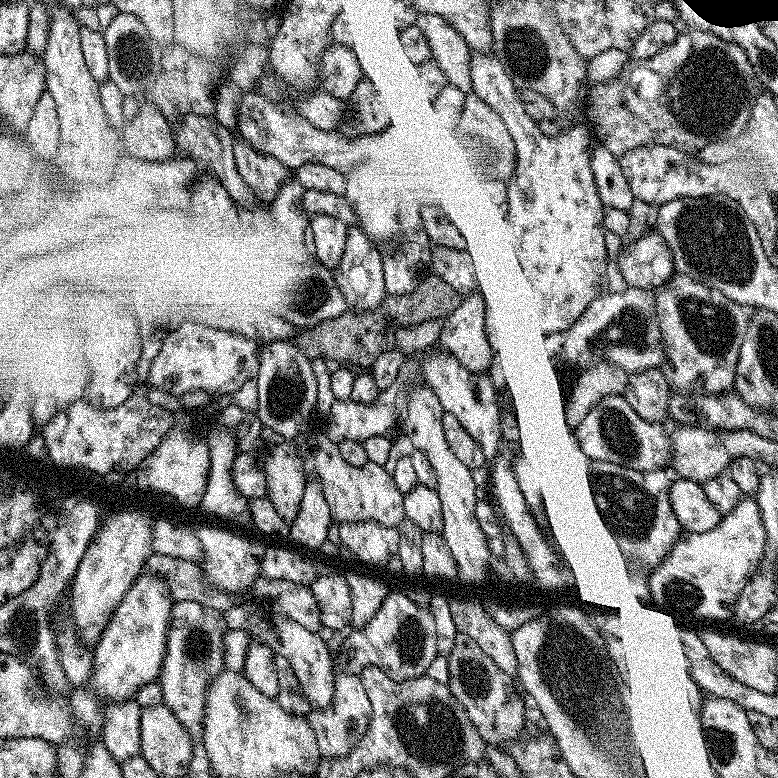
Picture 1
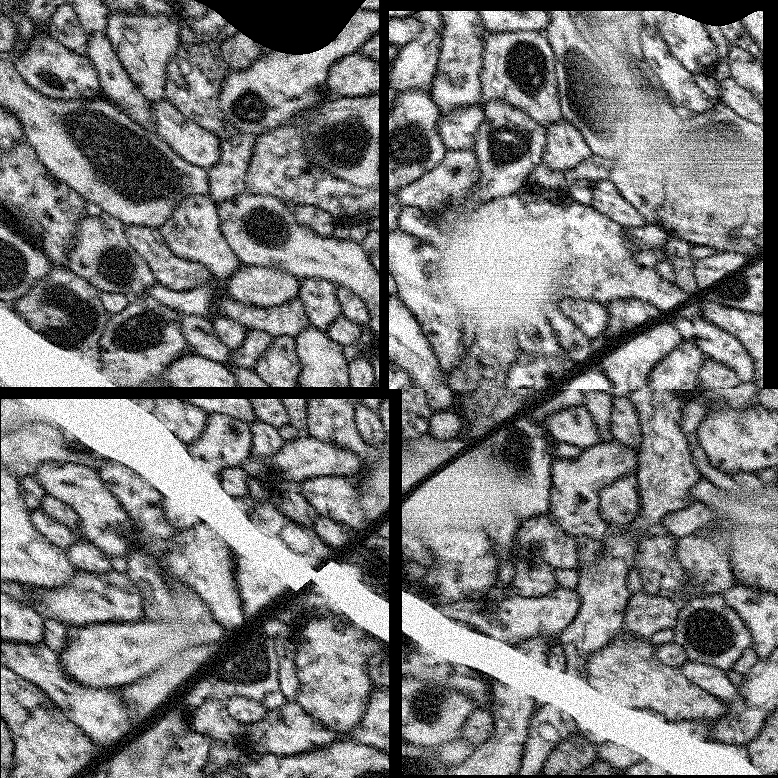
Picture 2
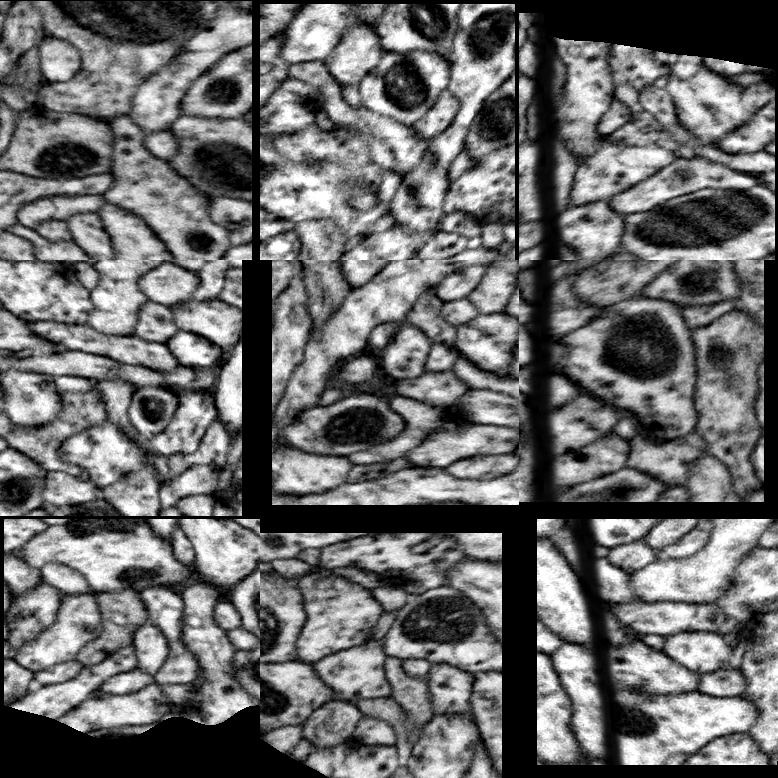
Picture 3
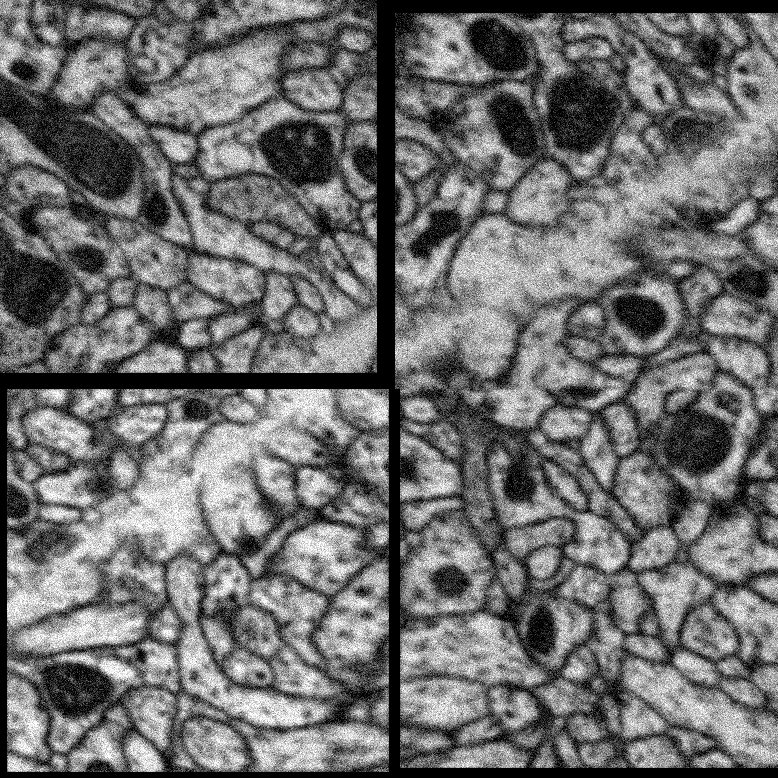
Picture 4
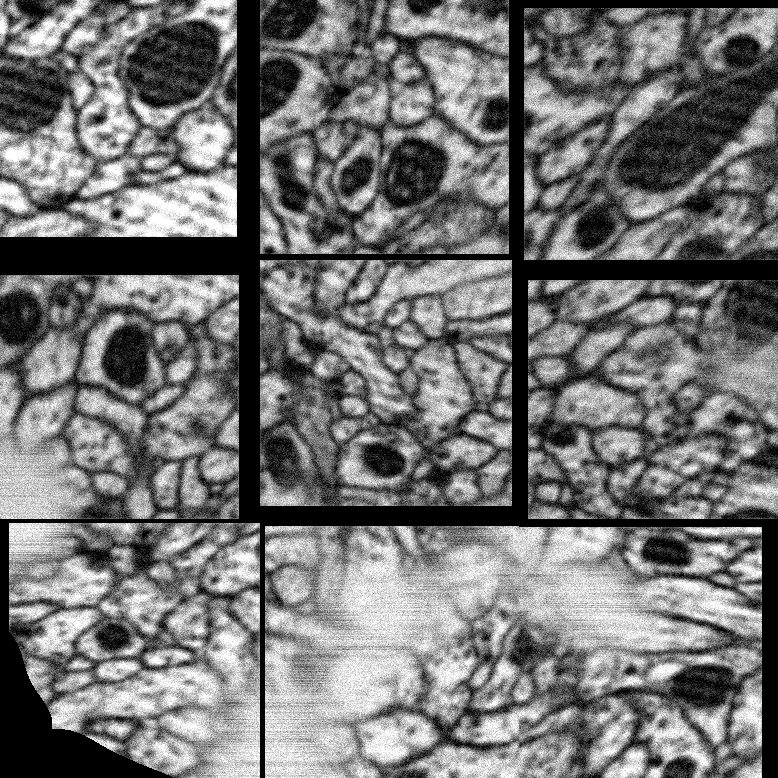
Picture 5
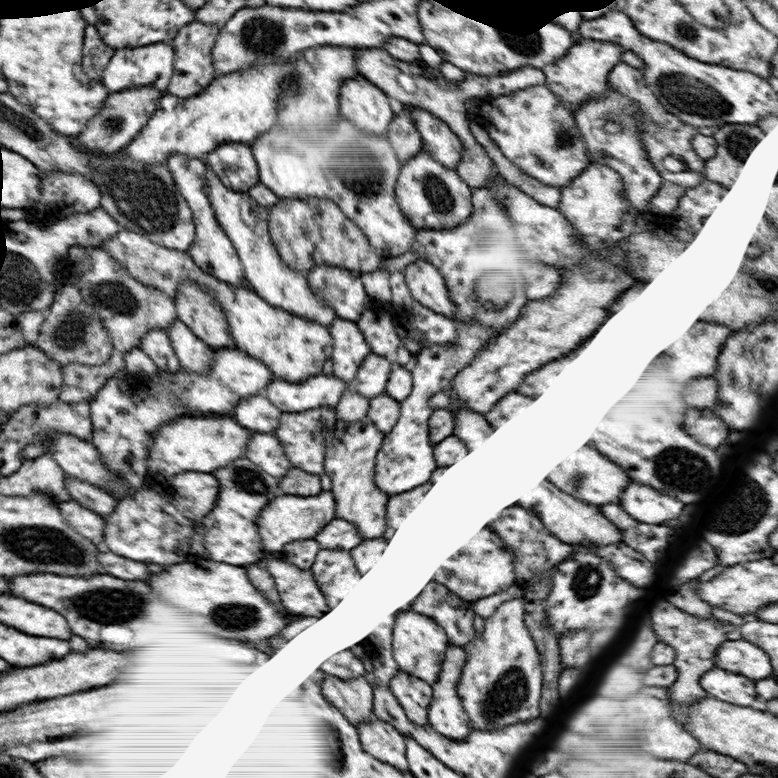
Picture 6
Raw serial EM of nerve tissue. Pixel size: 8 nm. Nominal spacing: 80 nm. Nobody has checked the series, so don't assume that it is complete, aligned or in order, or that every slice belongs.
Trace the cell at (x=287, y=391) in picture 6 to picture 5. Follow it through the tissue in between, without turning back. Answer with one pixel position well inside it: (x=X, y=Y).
(x=497, y=346)

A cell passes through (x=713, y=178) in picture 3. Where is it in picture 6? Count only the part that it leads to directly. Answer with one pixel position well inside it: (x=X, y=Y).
(x=238, y=167)

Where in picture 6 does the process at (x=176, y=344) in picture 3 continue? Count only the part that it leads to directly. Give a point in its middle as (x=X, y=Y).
(x=646, y=505)

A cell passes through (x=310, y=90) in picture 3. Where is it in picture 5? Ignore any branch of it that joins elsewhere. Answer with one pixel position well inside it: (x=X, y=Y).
(x=110, y=176)

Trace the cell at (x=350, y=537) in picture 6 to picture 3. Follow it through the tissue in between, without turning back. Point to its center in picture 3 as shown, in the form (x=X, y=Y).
(x=457, y=440)

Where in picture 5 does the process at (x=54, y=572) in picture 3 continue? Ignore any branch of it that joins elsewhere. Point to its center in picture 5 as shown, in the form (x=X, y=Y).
(x=195, y=726)

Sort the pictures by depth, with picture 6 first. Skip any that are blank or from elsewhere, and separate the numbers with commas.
6, 4, 5, 1, 2, 3

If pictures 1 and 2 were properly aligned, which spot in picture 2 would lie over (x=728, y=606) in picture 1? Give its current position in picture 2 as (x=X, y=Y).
(x=238, y=66)

